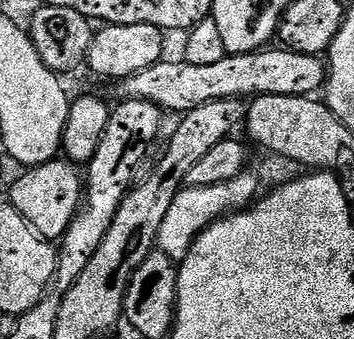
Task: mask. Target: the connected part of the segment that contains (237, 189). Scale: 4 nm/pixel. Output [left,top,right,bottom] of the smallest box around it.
[157,170,262,262]

